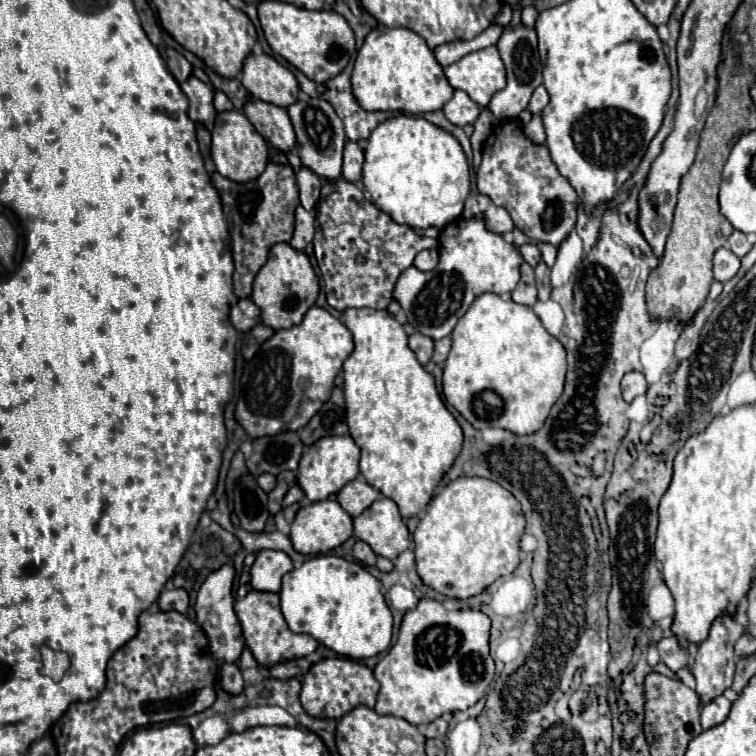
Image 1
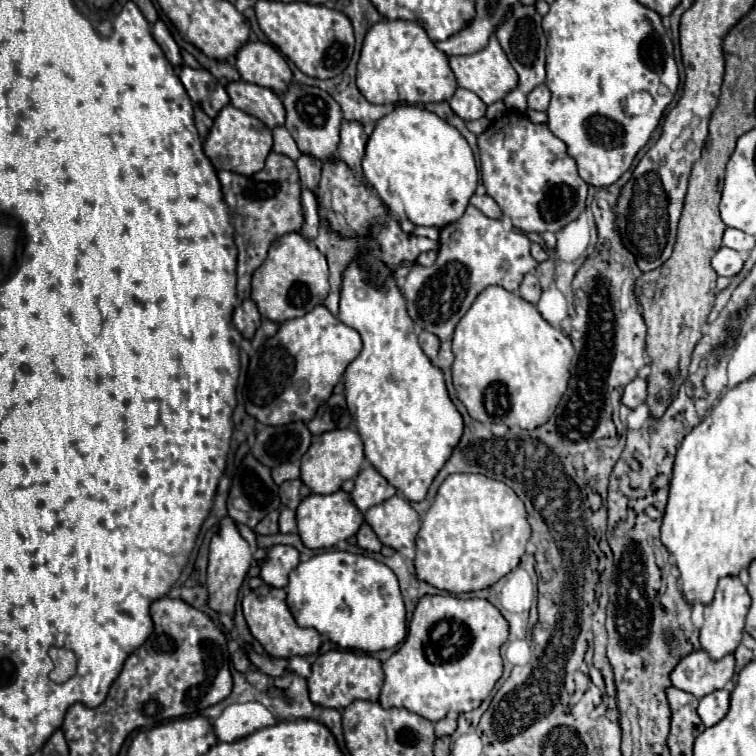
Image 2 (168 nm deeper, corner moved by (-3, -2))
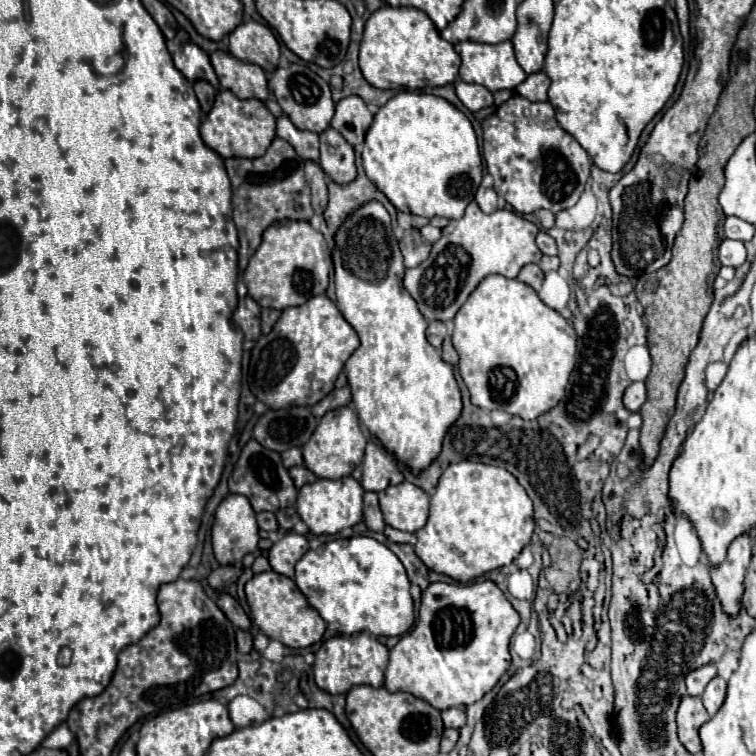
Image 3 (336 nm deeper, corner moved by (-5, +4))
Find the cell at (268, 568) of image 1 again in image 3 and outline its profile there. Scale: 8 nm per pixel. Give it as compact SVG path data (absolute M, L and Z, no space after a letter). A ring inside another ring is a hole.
M288 533L272 545L268 561L276 573L284 577L294 577L294 565L306 551L308 551L306 537L298 533Z

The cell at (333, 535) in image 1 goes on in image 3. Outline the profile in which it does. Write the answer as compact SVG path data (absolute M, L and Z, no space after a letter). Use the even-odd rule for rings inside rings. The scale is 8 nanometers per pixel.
M342 477L336 481L330 479L316 479L310 485L304 485L298 491L296 511L300 519L308 525L310 533L314 535L336 535L344 527L354 527L362 521L362 497L364 489L362 485L352 477Z

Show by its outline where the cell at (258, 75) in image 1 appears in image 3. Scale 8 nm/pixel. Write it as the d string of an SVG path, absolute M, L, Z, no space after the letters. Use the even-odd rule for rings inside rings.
M256 21L242 23L230 33L230 53L244 61L262 67L266 73L272 73L280 65L280 45L274 33Z

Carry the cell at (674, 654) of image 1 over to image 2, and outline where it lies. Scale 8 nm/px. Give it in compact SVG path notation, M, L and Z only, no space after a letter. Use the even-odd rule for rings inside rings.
M694 651L684 657L672 671L672 685L680 691L704 697L716 689L722 689L734 675L734 657L712 659L706 651Z

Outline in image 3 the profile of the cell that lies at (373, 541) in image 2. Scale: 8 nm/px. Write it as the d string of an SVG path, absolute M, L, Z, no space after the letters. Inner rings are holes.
M364 493L364 523L374 533L382 533L386 527L382 513L380 513L380 507L378 507L376 493Z

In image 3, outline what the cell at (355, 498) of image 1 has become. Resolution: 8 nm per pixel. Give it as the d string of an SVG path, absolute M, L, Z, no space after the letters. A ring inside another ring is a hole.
M368 443L366 455L364 455L364 461L362 461L362 481L360 481L364 491L380 493L390 483L394 483L396 475L398 475L400 481L404 479L396 461L388 453L384 453L384 449L380 445Z

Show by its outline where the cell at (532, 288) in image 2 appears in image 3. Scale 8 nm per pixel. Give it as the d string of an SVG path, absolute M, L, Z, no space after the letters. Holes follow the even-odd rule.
M530 263L530 265L524 265L522 271L518 273L518 281L530 285L534 291L538 291L542 287L542 281L544 281L544 273L538 265Z

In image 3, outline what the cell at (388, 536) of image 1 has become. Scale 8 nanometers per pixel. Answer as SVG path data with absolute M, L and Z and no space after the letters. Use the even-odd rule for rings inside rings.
M402 481L398 485L390 485L378 493L378 499L386 525L406 533L416 533L426 525L428 495L412 483Z

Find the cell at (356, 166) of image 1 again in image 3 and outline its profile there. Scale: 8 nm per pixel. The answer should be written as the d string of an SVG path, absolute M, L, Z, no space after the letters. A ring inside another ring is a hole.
M346 97L338 101L334 119L330 123L352 147L364 143L364 135L372 125L372 113L360 97Z

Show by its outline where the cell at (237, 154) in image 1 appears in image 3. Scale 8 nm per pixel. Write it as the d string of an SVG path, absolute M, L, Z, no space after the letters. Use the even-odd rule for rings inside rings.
M220 91L212 105L212 111L200 125L200 135L204 143L214 149L222 159L228 157L246 157L256 159L266 153L272 139L276 137L276 119L268 107L258 99L238 99L230 91Z

